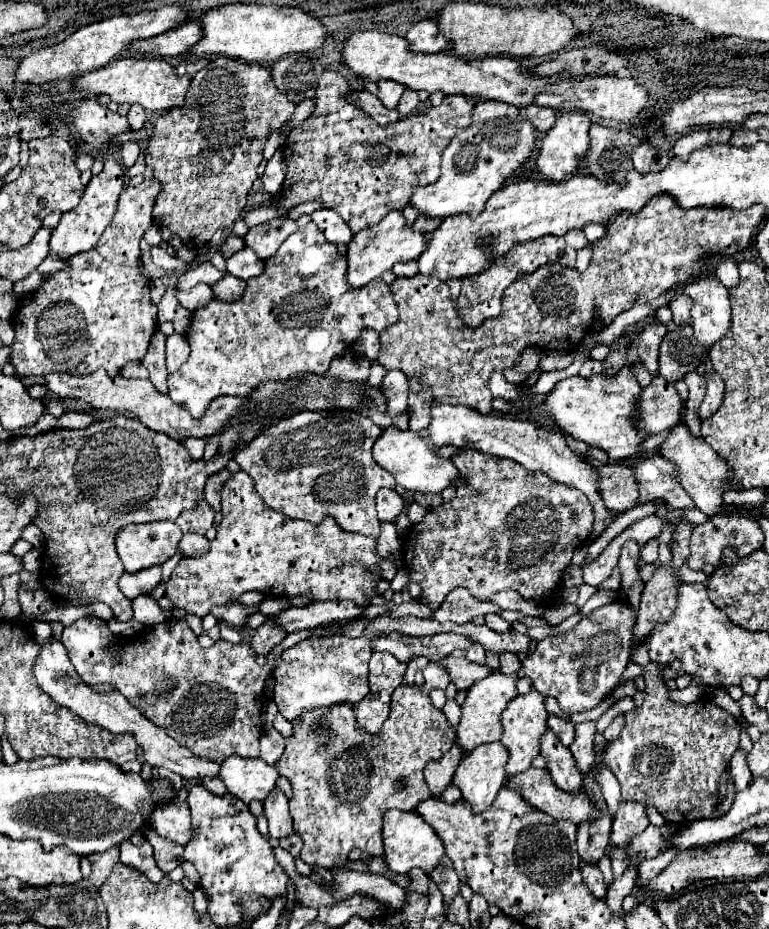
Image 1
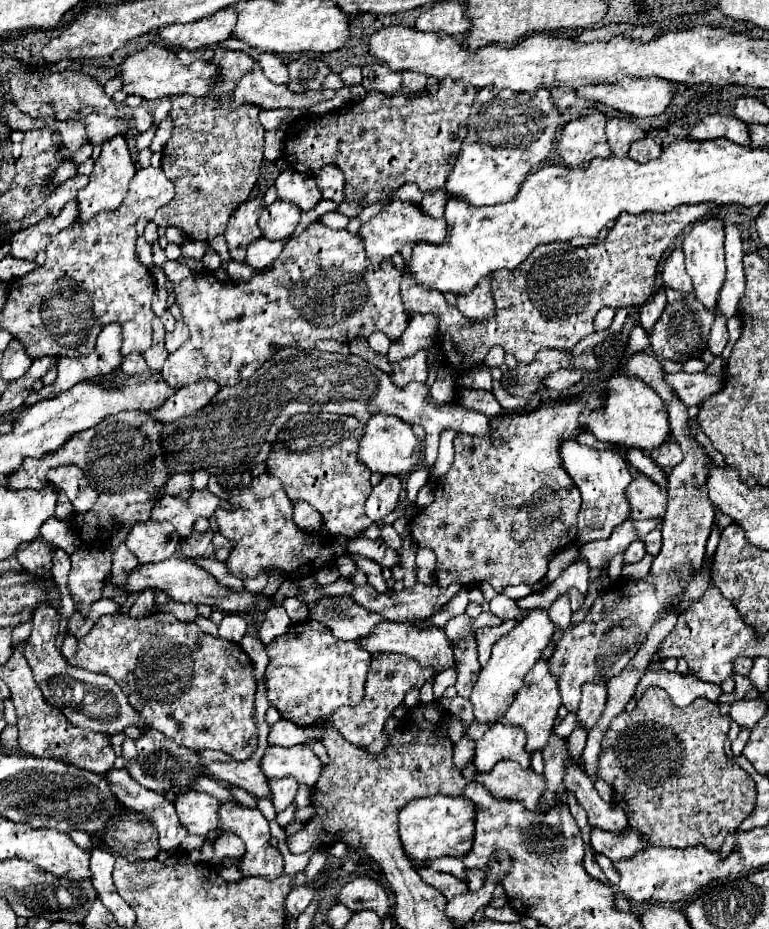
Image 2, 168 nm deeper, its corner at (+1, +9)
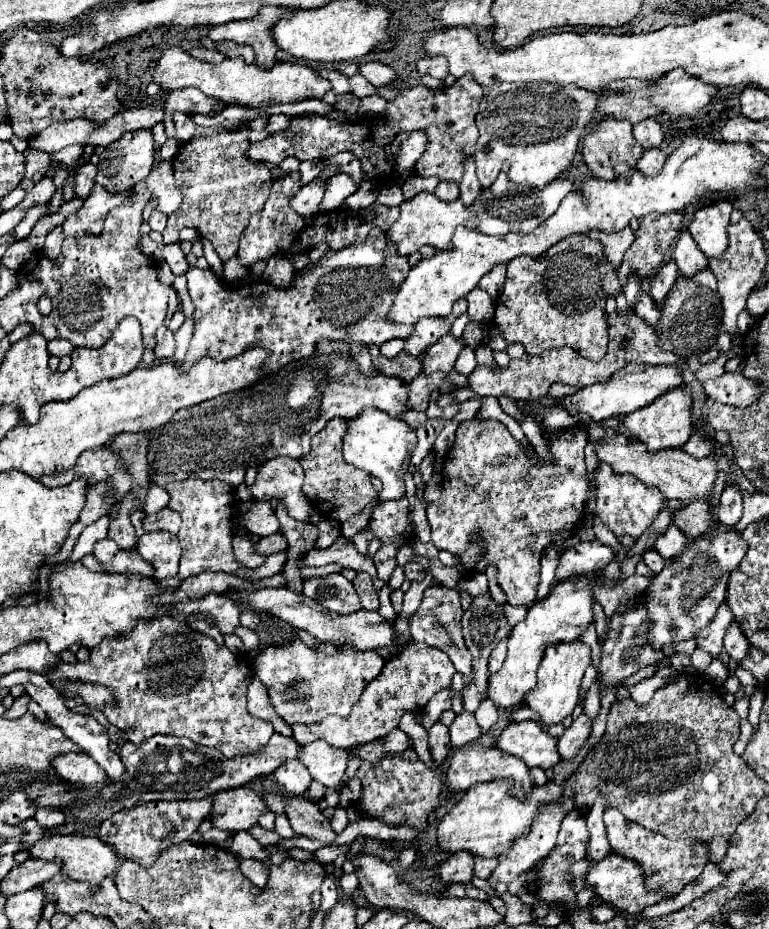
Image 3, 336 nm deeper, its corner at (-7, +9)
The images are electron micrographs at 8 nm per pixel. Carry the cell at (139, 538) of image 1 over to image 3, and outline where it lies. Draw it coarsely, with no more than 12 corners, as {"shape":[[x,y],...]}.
{"shape":[[144,532],[136,552],[156,580],[178,574],[182,548],[170,532]]}

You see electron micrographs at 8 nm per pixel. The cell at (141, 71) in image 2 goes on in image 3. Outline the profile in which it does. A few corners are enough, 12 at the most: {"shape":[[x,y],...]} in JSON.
{"shape":[[168,48],[152,74],[160,90],[260,104],[322,98],[312,68],[272,70],[226,58],[208,64]]}

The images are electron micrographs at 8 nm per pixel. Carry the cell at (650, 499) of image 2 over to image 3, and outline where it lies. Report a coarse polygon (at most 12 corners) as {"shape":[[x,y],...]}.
{"shape":[[702,500],[672,508],[676,524],[690,540],[714,526]]}

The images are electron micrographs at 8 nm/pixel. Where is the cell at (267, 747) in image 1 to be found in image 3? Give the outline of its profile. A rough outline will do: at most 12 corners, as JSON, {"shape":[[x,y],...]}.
{"shape":[[410,642],[348,718],[294,724],[300,746],[374,742],[448,688],[452,660]]}

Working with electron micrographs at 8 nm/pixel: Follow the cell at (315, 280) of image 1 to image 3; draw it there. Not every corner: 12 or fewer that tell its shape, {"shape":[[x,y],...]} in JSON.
{"shape":[[382,230],[326,250],[286,288],[186,278],[188,372],[258,344],[262,372],[318,338],[378,346],[408,270]]}

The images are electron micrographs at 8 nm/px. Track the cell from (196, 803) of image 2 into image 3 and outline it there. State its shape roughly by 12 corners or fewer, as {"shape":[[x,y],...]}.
{"shape":[[248,788],[212,794],[218,830],[248,830],[266,810]]}

